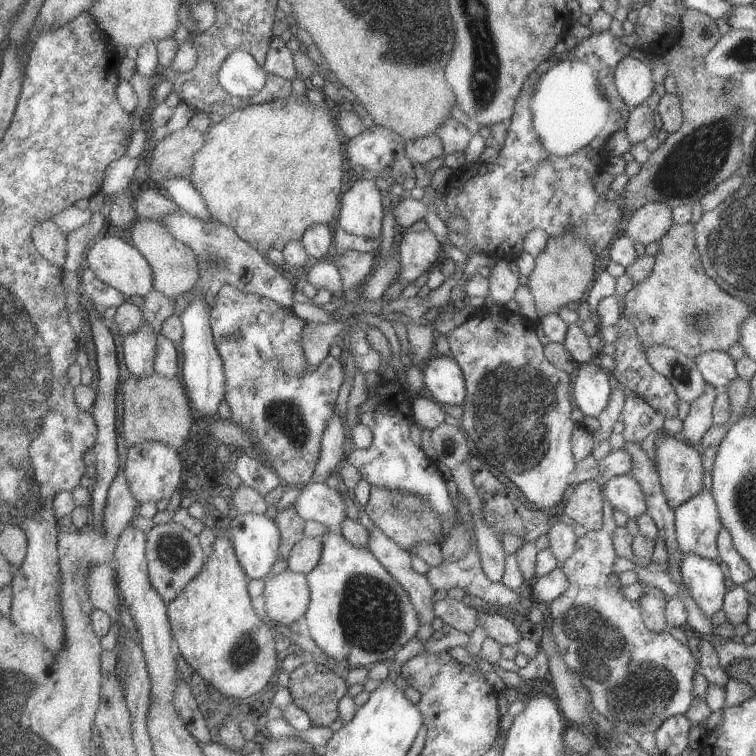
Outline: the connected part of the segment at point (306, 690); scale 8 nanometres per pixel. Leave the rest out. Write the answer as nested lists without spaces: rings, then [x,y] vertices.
[[[313,661],[312,663],[304,663],[290,676],[289,690],[293,703],[303,710],[307,710],[317,727],[331,727],[340,719],[339,704],[347,696],[347,690],[350,687],[342,675],[339,675],[335,670],[331,670],[329,664]]]

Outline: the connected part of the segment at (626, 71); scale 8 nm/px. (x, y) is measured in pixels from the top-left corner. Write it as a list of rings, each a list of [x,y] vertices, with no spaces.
[[[629,55],[617,62],[614,84],[627,109],[646,103],[654,90],[651,67]]]

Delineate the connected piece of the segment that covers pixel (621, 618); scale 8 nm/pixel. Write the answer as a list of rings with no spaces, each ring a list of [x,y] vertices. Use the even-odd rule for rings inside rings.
[[[603,508],[603,528],[587,531],[581,538],[577,538],[573,554],[565,562],[561,562],[560,570],[569,584],[567,590],[546,607],[545,612],[551,619],[550,631],[557,654],[561,656],[565,666],[579,676],[595,711],[611,722],[615,730],[637,739],[644,732],[655,733],[663,720],[683,715],[688,710],[692,703],[692,679],[699,667],[687,642],[683,644],[667,632],[649,632],[644,626],[639,602],[627,600],[622,595],[623,586],[611,573],[616,558],[611,542],[611,532],[615,528],[612,508]]]

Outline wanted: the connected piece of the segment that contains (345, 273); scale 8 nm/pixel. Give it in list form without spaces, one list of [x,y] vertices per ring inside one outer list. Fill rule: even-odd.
[[[347,250],[345,254],[341,254],[337,260],[334,260],[341,272],[345,292],[363,284],[365,276],[376,268],[377,259],[367,252]]]

